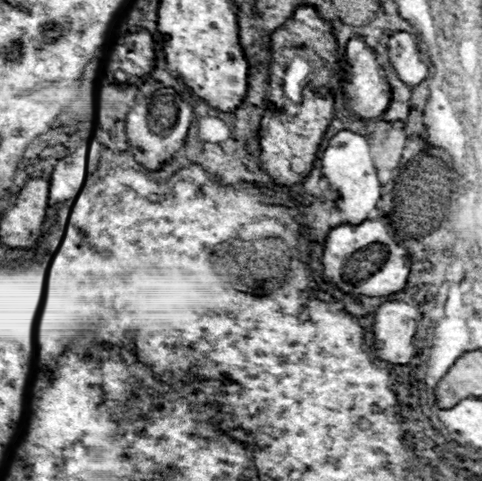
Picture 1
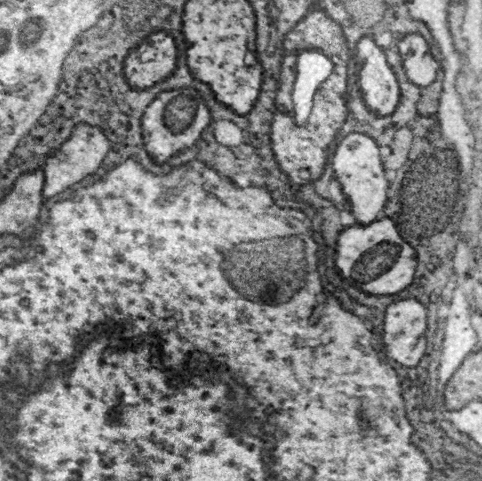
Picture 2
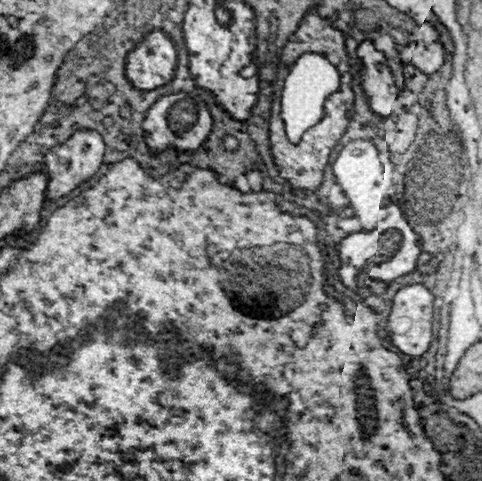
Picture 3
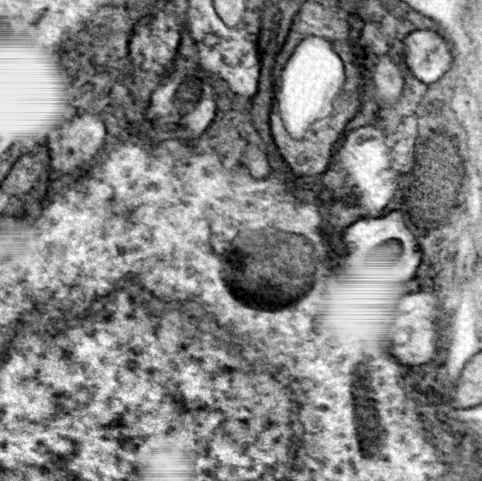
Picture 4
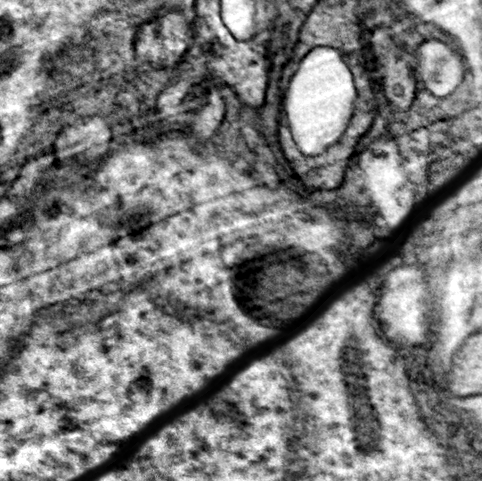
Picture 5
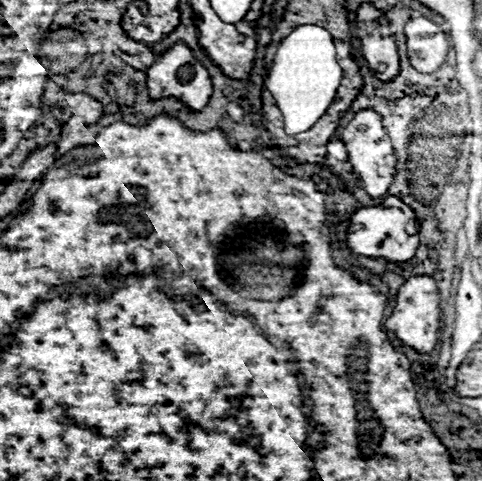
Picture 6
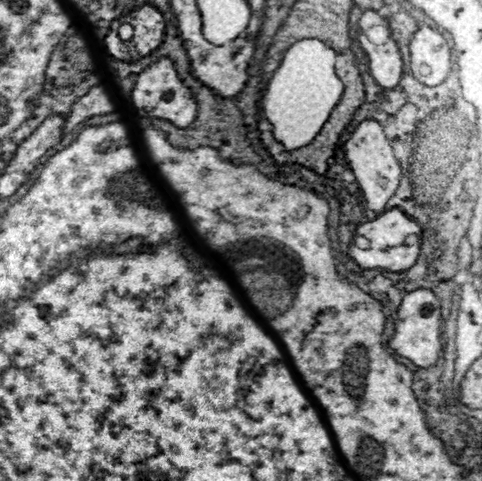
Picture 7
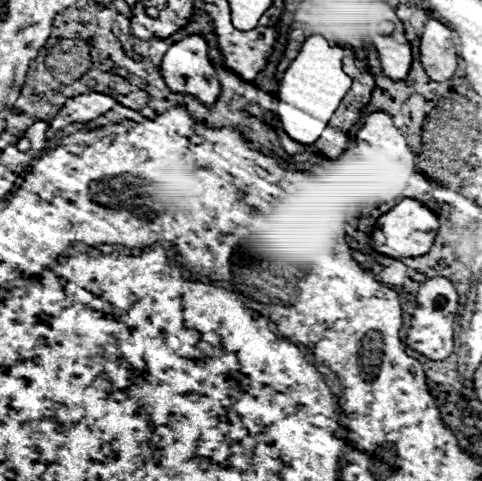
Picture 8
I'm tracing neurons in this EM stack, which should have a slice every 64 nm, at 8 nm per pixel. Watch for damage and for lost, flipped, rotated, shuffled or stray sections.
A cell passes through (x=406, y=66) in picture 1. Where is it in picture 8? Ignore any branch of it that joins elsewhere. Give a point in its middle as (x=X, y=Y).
(x=439, y=57)

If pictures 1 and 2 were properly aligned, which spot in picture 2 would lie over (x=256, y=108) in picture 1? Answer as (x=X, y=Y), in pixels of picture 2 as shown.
(x=268, y=113)

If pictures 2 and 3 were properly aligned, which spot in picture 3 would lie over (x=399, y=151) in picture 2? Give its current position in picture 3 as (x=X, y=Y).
(x=401, y=141)

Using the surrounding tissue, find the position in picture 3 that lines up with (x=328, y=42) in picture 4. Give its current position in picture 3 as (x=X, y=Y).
(x=326, y=52)

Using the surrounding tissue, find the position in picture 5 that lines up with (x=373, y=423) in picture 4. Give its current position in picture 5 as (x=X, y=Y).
(x=365, y=412)

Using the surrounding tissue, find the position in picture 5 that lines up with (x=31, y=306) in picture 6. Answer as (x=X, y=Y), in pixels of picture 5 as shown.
(x=33, y=310)

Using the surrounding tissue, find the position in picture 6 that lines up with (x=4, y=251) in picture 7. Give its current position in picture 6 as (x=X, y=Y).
(x=2, y=266)

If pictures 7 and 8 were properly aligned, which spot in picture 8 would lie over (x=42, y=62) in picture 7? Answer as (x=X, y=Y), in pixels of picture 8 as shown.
(x=25, y=73)

